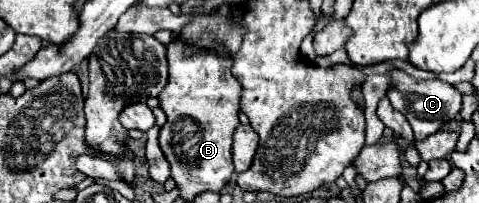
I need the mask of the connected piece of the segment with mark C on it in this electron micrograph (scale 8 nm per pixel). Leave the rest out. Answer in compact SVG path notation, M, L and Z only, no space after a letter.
M393 69L389 73L391 77L391 89L387 89L387 97L391 105L405 115L405 119L413 127L415 141L423 141L429 135L445 129L449 119L455 119L461 111L461 93L453 89L449 83L433 79L433 81L417 81L411 75L407 75L401 69Z

